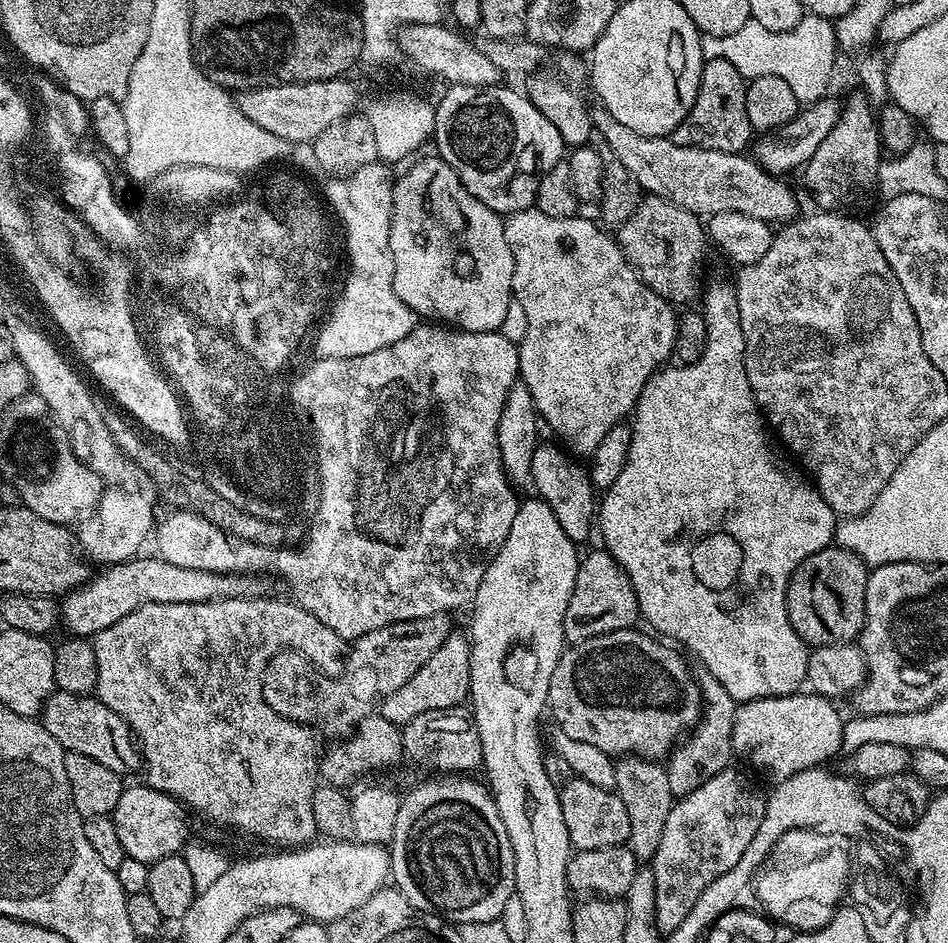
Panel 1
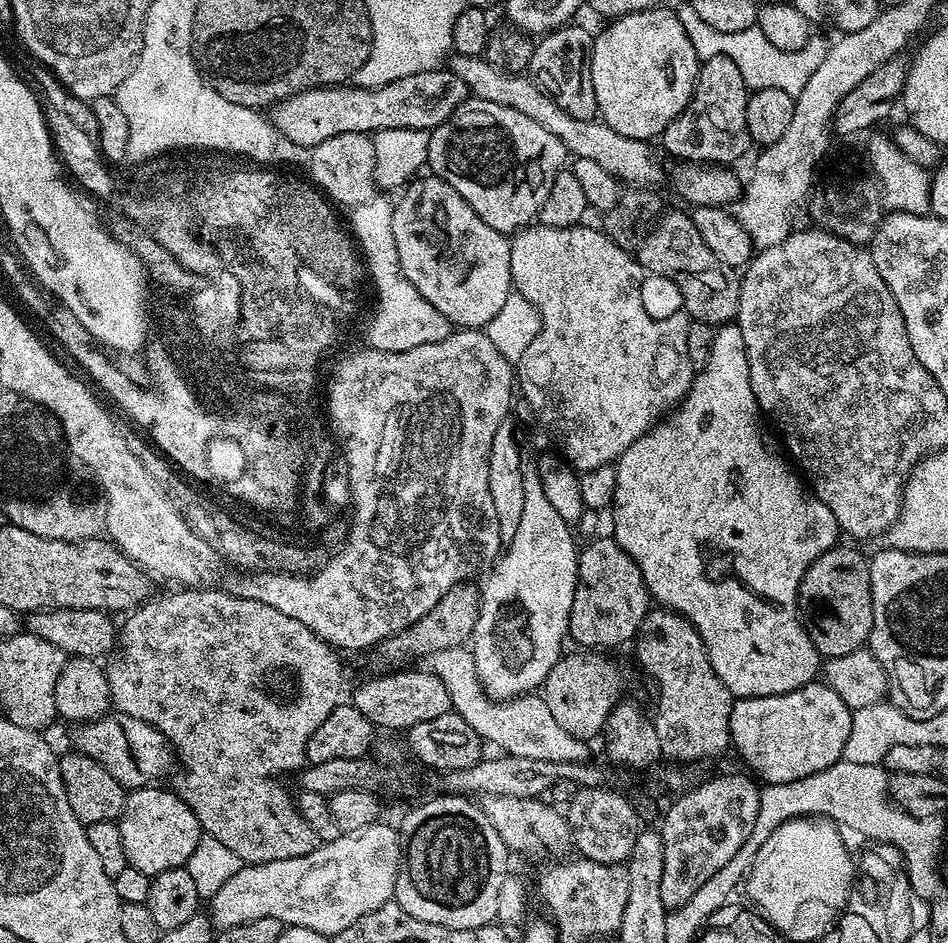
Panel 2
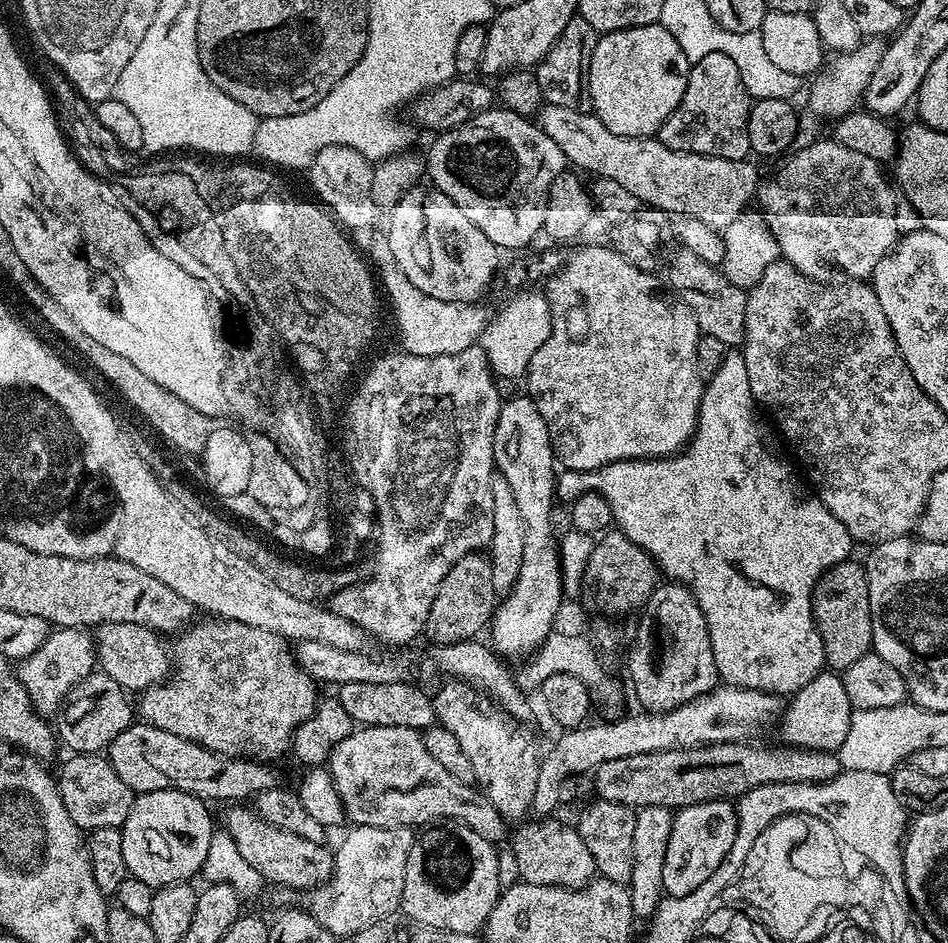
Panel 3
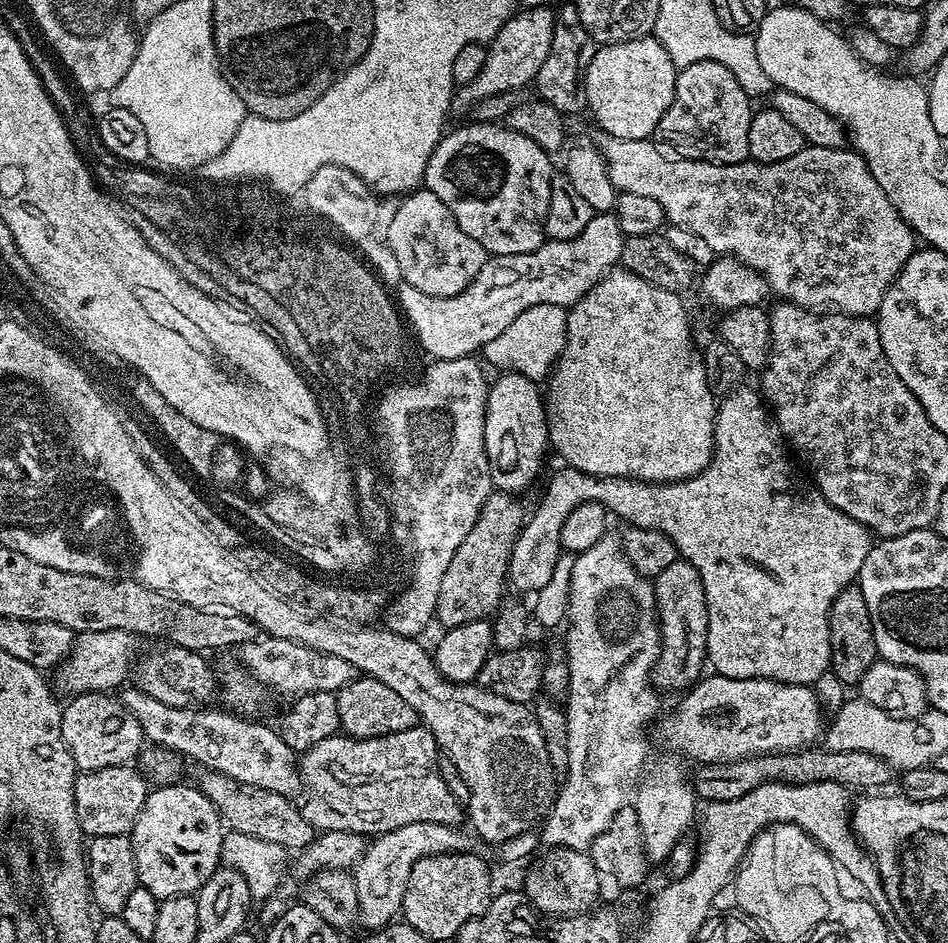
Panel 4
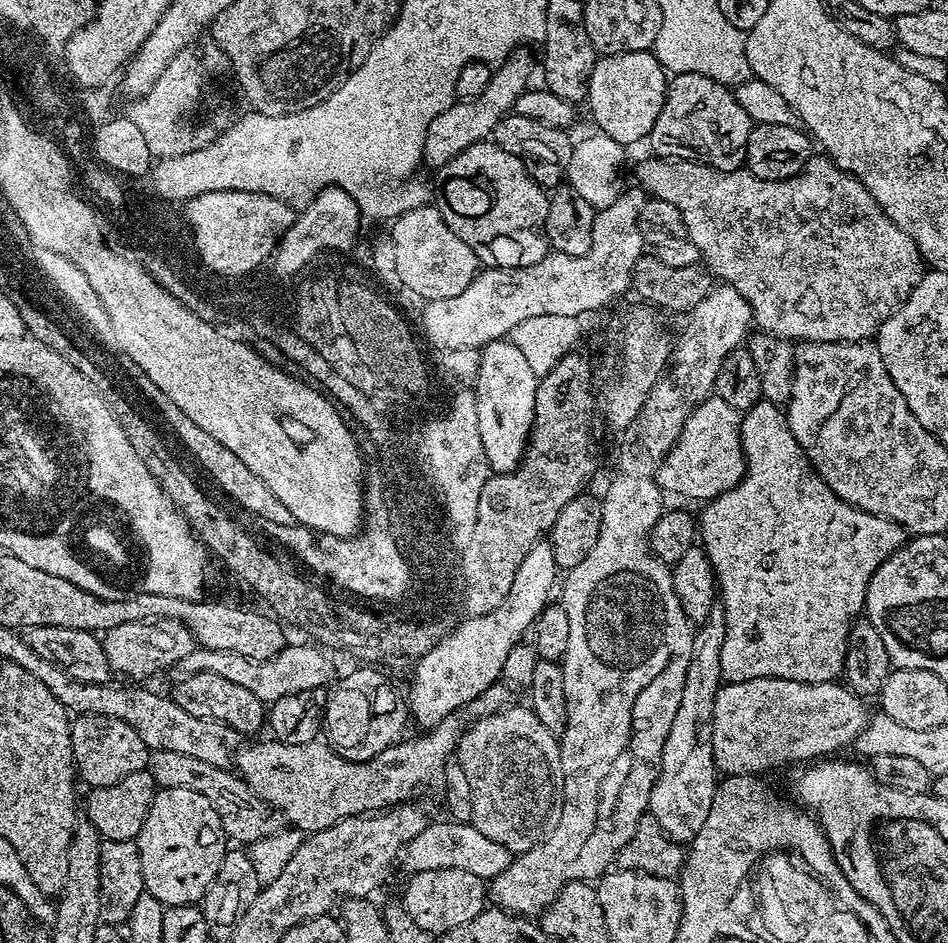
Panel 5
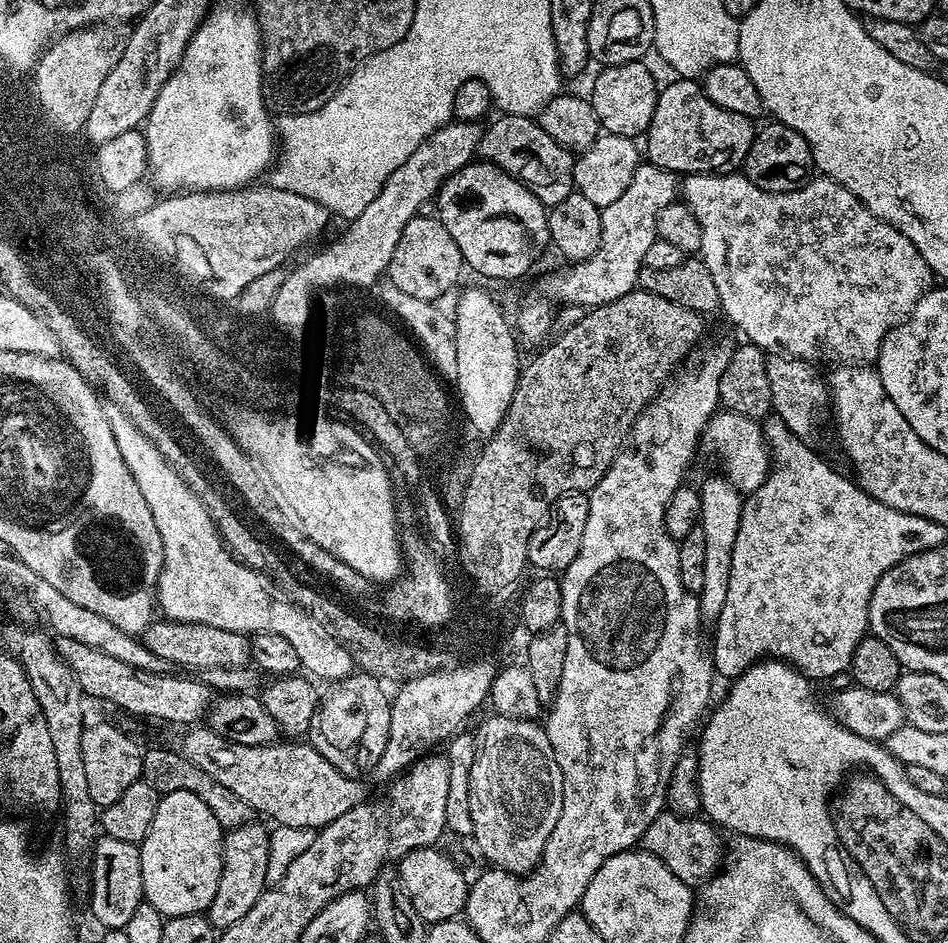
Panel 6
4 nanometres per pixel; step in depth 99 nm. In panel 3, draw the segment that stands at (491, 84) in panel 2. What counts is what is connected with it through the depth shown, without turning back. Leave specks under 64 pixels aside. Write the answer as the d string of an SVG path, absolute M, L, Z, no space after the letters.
M545 103L534 117L549 138L558 142L558 150L562 150L565 161L573 169L581 173L592 172L593 177L601 176L619 182L625 190L630 190L634 198L638 198L641 205L661 208L667 214L698 218L698 222L706 222L706 226L723 230L738 218L738 214L749 207L752 195L760 184L760 176L756 168L748 160L727 160L717 156L703 156L693 152L679 152L670 150L659 138L641 138L638 136L619 136L606 126L592 112L566 110L566 106L554 106Z

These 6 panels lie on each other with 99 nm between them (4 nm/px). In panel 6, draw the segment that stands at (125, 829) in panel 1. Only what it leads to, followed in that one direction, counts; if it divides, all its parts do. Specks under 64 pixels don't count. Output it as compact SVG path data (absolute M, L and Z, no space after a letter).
M190 790L163 793L154 822L150 822L146 838L138 845L146 903L165 918L207 913L222 878L224 833L218 818L198 794L190 794Z

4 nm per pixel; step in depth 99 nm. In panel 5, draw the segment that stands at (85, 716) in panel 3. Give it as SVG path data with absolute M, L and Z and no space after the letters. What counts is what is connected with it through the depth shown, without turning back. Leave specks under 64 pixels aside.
M77 715L70 724L72 730L72 758L76 761L79 779L88 783L89 789L105 788L122 782L135 772L143 772L148 767L150 749L146 742L126 722L109 716Z

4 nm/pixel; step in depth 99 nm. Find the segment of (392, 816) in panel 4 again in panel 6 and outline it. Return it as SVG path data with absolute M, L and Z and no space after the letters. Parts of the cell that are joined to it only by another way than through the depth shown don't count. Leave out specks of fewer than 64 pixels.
M196 726L185 732L188 733L178 745L181 755L206 770L206 774L226 786L226 790L238 794L253 813L269 816L273 825L319 830L354 806L365 803L361 781L342 774L307 742L242 746L222 738L207 726Z

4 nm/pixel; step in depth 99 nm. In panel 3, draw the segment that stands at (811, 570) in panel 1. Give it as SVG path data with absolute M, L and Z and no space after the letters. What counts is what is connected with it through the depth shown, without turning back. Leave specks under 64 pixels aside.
M849 558L835 564L816 583L812 595L812 613L818 634L822 638L827 667L843 670L850 662L858 662L872 647L872 615L870 614L870 586L863 563Z

